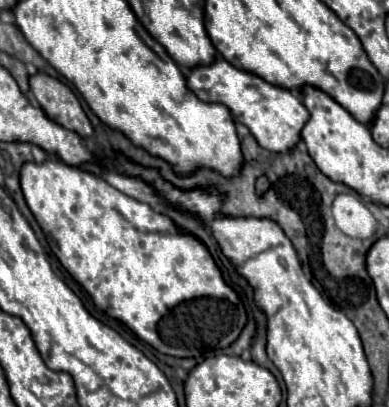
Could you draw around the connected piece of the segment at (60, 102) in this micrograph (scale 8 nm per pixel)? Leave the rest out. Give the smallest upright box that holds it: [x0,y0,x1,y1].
[29,73,93,139]

